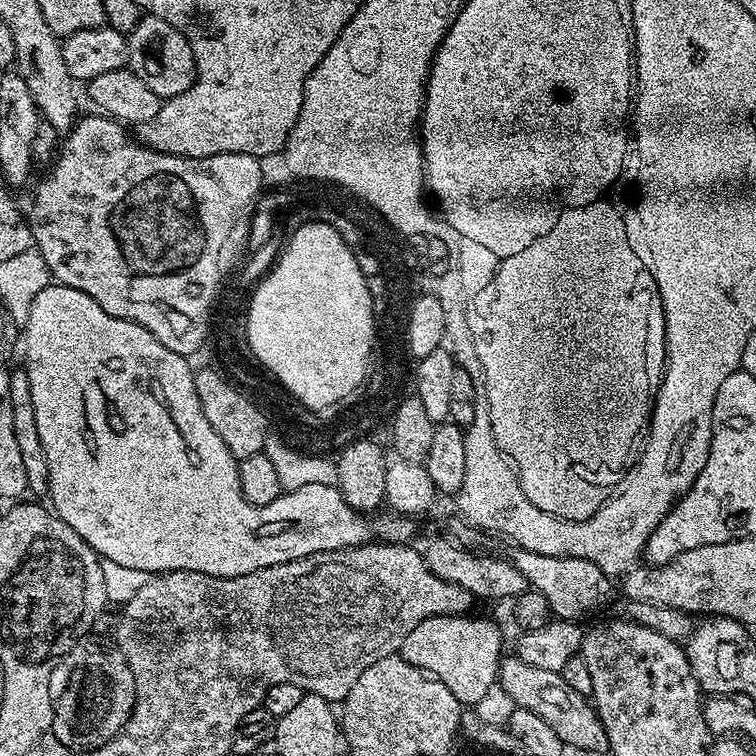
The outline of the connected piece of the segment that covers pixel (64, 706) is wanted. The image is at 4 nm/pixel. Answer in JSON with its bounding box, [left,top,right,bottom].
[51,646,136,753]

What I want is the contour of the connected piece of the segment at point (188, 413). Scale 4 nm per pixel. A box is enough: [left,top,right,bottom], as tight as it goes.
[22,282,373,576]

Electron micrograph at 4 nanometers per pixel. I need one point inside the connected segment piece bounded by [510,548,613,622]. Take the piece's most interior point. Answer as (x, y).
(575, 588)

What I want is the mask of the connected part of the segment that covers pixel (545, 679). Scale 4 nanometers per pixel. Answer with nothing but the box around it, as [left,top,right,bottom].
[498,654,609,752]

